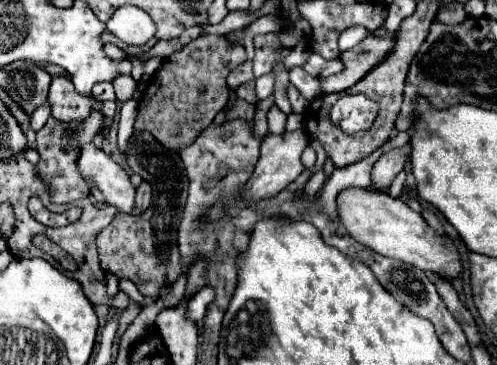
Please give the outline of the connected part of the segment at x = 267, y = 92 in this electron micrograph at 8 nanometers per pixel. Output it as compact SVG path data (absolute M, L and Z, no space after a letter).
M272 73L260 77L260 79L256 81L256 99L262 101L262 99L270 97L270 95L272 95L272 87L274 87L274 75L272 75Z

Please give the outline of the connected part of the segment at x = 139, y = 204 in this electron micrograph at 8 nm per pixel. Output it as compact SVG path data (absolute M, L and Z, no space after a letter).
M142 181L136 193L136 209L146 211L150 207L150 199L152 199L152 185L148 181Z

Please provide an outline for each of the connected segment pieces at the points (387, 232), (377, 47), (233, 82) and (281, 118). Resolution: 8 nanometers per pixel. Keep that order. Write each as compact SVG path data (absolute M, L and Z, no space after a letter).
M348 187L336 197L336 207L340 223L344 225L348 235L352 235L358 243L374 249L376 253L400 259L404 263L420 267L422 271L438 273L448 279L456 277L462 271L456 247L448 239L440 237L434 229L430 229L422 215L412 211L406 201L394 199L382 191Z
M368 35L360 45L342 53L340 61L344 63L344 71L320 79L320 91L336 93L350 89L354 83L358 83L364 73L368 73L376 63L380 63L380 59L384 59L388 47L392 47L392 37L394 35L378 39L376 35Z
M242 63L242 65L238 65L232 73L227 77L227 84L232 89L236 89L238 85L242 85L242 83L246 83L246 81L250 81L252 79L252 63Z
M272 105L272 109L268 111L268 129L270 129L270 133L282 133L284 123L286 123L286 115L276 105Z

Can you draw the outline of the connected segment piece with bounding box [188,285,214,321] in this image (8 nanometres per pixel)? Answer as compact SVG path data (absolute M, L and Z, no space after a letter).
M204 285L204 287L192 297L190 307L188 307L188 315L190 315L194 321L200 321L200 319L204 317L206 307L210 305L212 299L214 299L214 291L212 291L208 285Z

